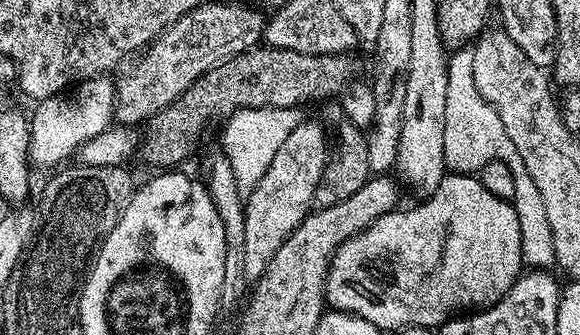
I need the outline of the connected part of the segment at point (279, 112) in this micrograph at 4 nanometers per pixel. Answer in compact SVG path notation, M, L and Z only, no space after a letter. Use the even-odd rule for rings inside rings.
M239 108L224 121L220 151L231 164L239 189L248 190L257 185L259 178L267 172L271 158L275 158L275 150L287 142L287 134L301 123L303 116L299 113L297 108Z

